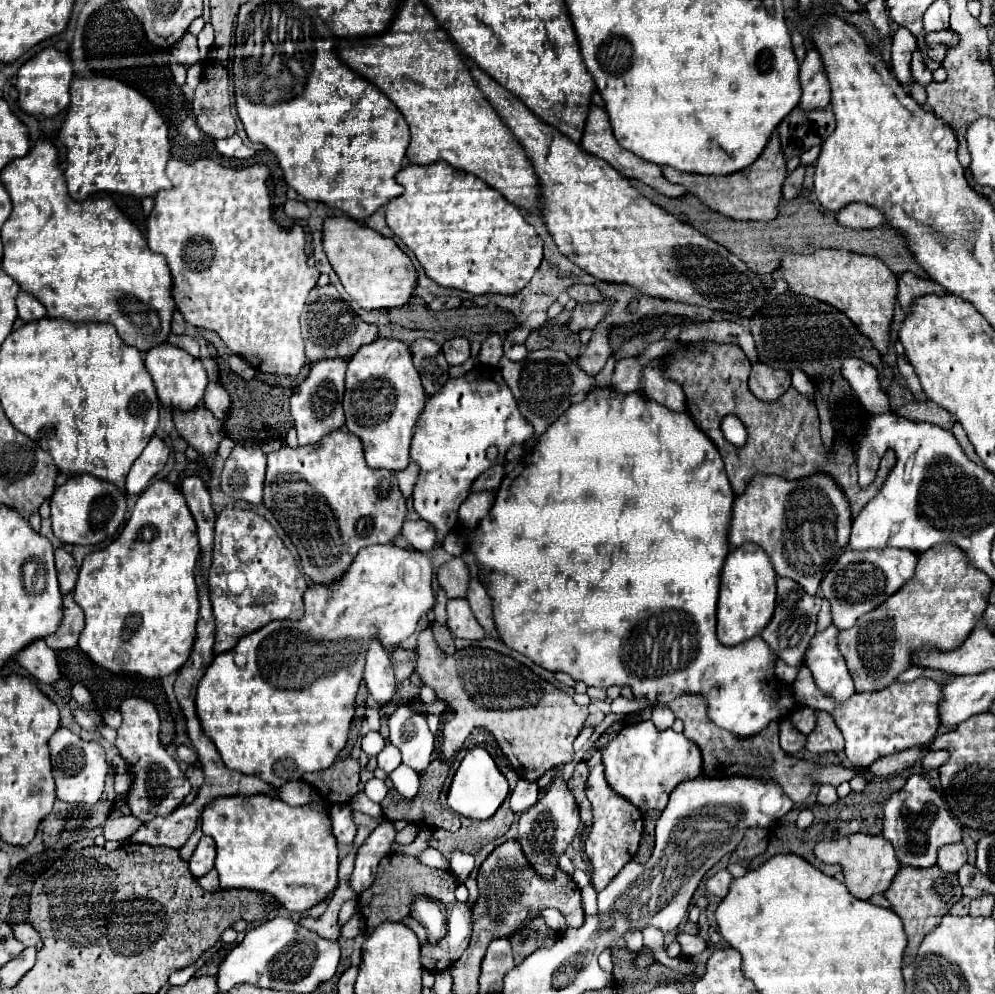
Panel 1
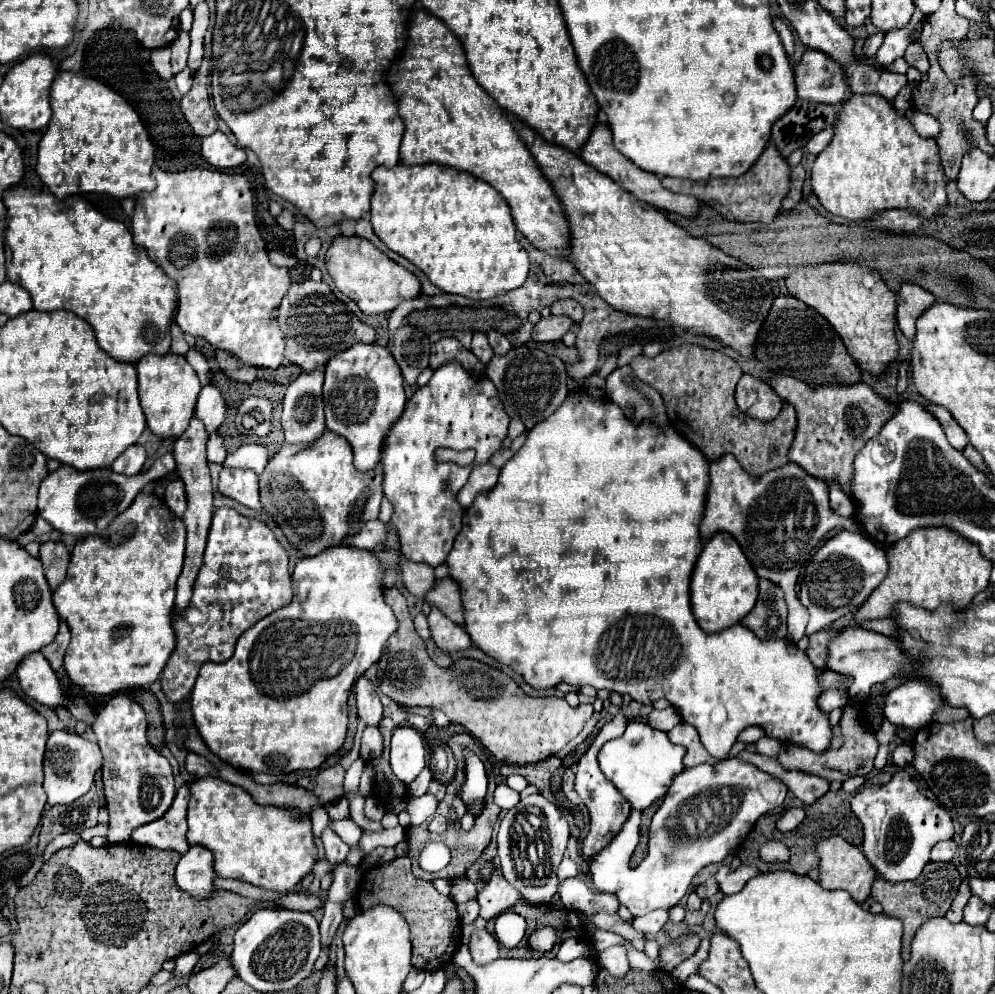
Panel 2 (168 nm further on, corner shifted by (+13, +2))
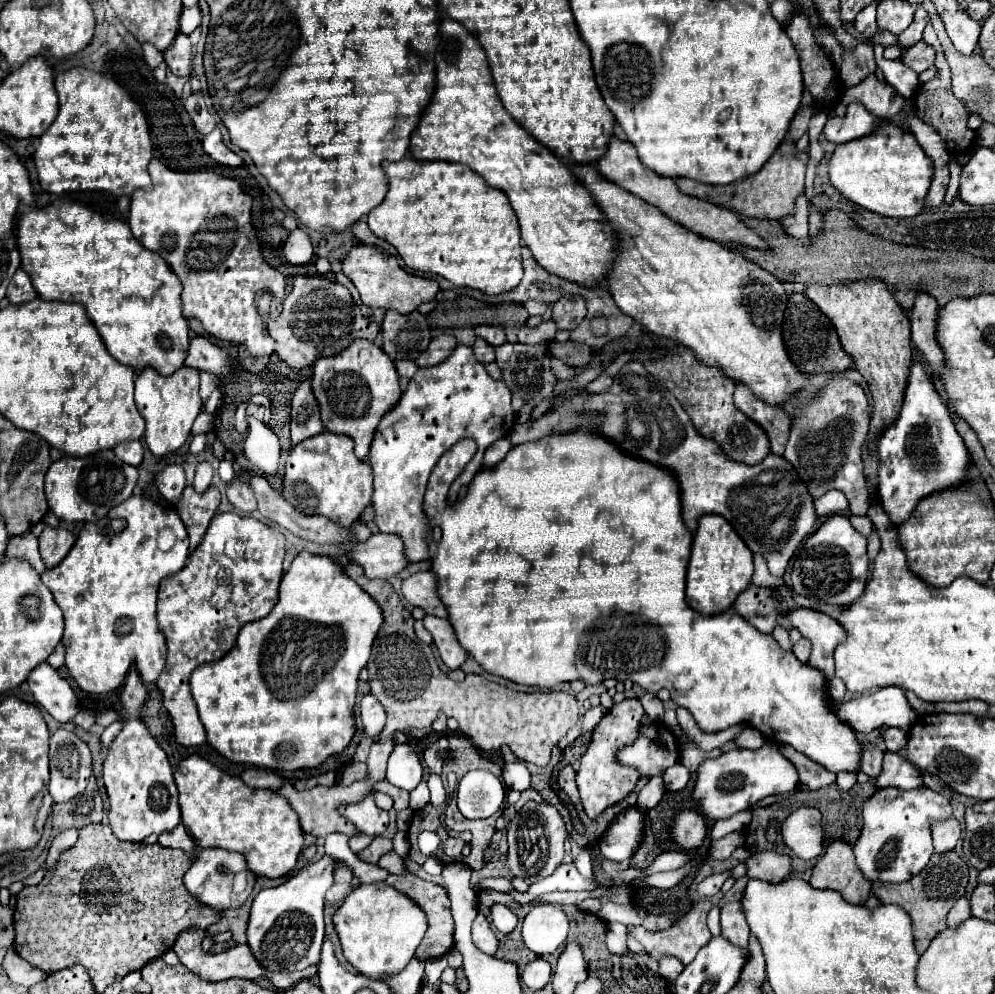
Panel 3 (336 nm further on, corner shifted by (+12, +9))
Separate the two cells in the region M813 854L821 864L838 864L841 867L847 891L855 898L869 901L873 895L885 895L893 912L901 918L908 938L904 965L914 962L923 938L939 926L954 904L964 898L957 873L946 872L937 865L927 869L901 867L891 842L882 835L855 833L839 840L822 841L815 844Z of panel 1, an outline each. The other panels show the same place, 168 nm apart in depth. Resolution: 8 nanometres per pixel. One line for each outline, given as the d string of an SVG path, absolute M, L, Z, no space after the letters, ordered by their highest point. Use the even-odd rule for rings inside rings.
M855 833L839 838L839 840L822 841L815 844L813 854L821 864L838 864L845 877L844 884L847 891L855 898L865 901L869 901L873 895L884 894L889 889L893 877L902 868L891 842L882 835L869 836Z
M937 865L927 869L903 866L893 877L884 895L891 904L893 912L901 918L908 938L904 952L904 965L914 962L923 938L939 926L942 918L949 913L949 909L954 904L964 898L957 873L946 872Z

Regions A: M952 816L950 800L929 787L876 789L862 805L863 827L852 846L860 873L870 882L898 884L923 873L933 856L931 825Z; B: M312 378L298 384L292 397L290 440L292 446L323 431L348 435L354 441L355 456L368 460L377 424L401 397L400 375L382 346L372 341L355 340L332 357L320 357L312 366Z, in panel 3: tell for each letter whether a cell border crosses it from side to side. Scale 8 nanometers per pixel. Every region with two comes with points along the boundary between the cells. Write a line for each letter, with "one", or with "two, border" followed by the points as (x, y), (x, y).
A: one
B: two, border (310, 380), (310, 387), (319, 409), (319, 418), (325, 429)

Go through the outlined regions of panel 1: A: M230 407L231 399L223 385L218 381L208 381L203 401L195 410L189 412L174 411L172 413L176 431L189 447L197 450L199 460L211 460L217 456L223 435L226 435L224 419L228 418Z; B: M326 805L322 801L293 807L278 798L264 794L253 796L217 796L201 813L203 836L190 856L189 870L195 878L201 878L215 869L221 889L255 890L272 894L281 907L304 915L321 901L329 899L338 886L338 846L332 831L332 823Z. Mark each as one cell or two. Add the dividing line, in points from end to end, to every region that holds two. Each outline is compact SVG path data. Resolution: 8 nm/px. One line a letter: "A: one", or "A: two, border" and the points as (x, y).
A: two, border (203, 402), (215, 416), (223, 421)
B: two, border (204, 835), (208, 835), (215, 844), (214, 868)

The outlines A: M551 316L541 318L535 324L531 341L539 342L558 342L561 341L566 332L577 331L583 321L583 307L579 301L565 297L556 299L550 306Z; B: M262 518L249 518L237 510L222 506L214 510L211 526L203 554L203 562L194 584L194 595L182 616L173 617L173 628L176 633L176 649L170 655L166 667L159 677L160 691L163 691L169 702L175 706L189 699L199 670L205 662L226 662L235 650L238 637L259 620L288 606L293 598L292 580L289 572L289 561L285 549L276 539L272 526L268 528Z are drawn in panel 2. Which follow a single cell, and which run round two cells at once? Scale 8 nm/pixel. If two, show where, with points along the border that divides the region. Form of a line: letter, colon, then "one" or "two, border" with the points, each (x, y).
A: two, border (552, 315), (567, 315), (574, 322), (572, 329)
B: one

